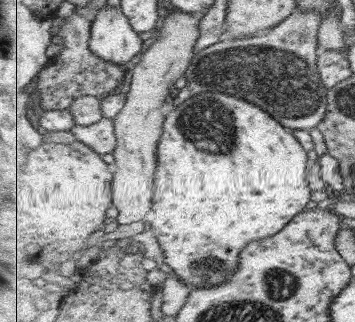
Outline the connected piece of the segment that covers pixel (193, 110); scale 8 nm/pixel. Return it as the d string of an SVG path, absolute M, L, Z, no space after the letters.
M206 91L206 93L200 93L200 95L196 95L196 97L167 111L165 133L162 135L161 144L157 150L157 184L154 187L155 199L151 210L153 217L150 219L150 228L165 254L165 264L170 267L175 277L178 277L189 287L191 285L207 287L208 284L216 285L226 282L226 278L234 276L239 271L241 253L250 243L276 236L298 214L306 210L306 205L310 203L310 197L312 197L310 195L312 190L310 189L310 179L308 178L311 162L308 158L308 151L300 143L299 139L293 135L293 131L282 125L273 114L268 113L261 106L254 105L253 102L228 93Z

